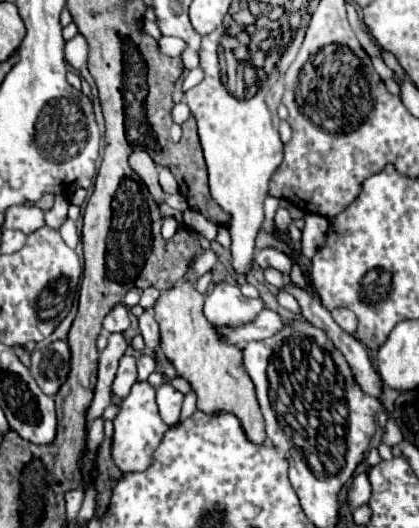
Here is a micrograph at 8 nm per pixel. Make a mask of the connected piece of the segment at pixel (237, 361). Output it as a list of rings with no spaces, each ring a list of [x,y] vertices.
[[[181,281],[161,293],[155,309],[155,321],[161,329],[161,351],[167,359],[171,359],[177,375],[185,377],[193,391],[197,393],[197,409],[203,413],[235,413],[247,437],[253,443],[265,441],[265,421],[255,397],[255,385],[243,367],[243,349],[239,345],[231,345],[221,339],[215,325],[207,321],[203,315],[205,295],[195,289],[195,283]]]

